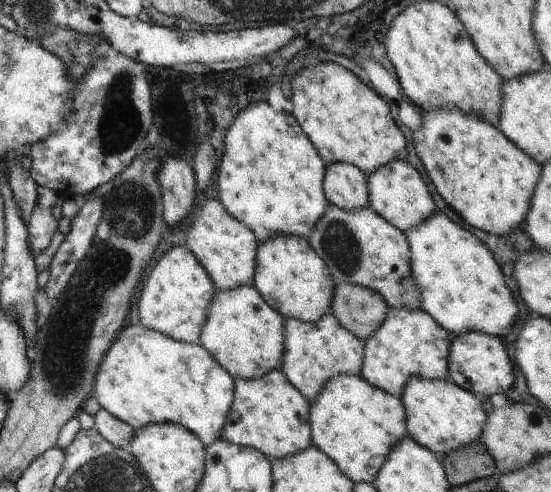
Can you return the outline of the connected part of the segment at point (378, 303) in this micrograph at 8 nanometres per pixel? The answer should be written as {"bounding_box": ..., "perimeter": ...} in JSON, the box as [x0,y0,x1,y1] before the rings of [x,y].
{"bounding_box":[331,283,388,342],"perimeter":[[[337,283],[331,313],[337,321],[365,342],[386,320],[388,305],[380,293],[359,284]]]}

